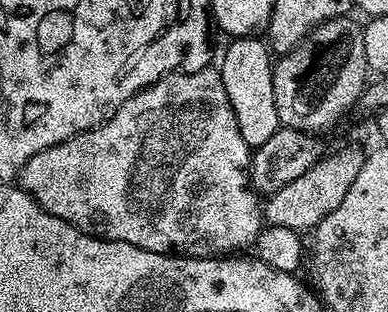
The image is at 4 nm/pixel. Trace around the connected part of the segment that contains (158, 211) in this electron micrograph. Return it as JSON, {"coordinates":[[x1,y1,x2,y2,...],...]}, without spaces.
{"coordinates":[[208,67,197,71,196,73,166,73,161,79,157,79,157,83,153,83,149,87,145,87,141,91,137,91,129,99,125,99,125,103,121,103,121,107,112,115,112,117,103,125,99,125,96,129,90,129,84,133,79,133,76,137,71,137,67,141,57,143,53,147,49,147,45,151,37,151,37,155,33,155,33,159,29,159,29,163,25,163,23,172,19,174,18,184,24,189,29,196,34,199,44,209,53,215,57,215,57,219,61,219,65,223,69,223,73,227,77,227,83,233,88,233,94,237,100,237,106,241,120,241,121,243,133,243,133,247,141,247,145,251,153,251,154,253,169,253,181,257,222,257,224,255,235,255,240,251,247,251,252,248,259,234,259,230,264,228,263,211,261,208,260,194,256,193,251,187,251,154,253,150,251,146,245,143,245,139,241,139,241,127,237,127,237,115,233,115,233,107,229,103,229,95,225,93,225,83,221,83,221,75,218,68]]}

